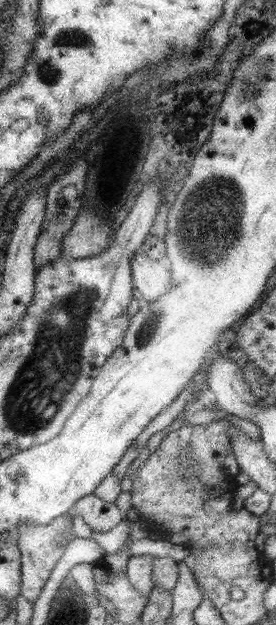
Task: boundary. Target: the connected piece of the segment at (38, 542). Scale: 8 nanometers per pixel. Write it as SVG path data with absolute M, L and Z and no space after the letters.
M64 512L56 518L52 518L48 524L30 524L24 522L16 526L16 544L20 553L20 592L32 605L36 596L40 594L44 582L50 577L56 562L60 559L64 547L68 541L76 538L72 528L72 512Z

